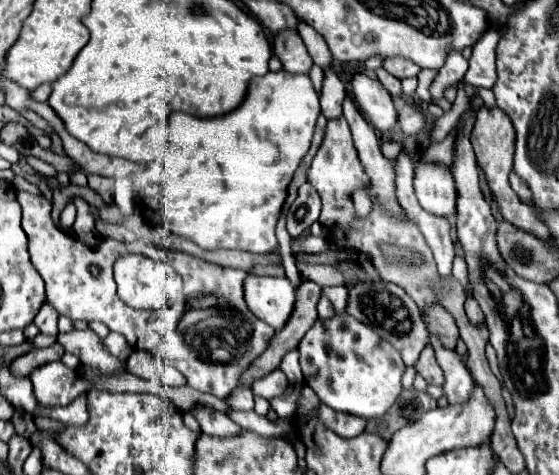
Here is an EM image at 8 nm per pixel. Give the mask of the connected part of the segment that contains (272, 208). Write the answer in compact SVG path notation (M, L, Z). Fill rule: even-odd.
M280 70L280 72L268 72L264 76L256 76L250 82L250 88L248 88L248 94L246 94L244 102L232 114L226 114L226 116L220 116L220 118L192 118L190 114L184 114L184 112L172 114L170 120L168 120L168 130L166 130L166 156L160 162L156 160L156 162L146 164L144 170L140 170L134 176L134 186L138 188L140 198L146 196L146 192L148 192L150 198L158 200L158 204L160 204L160 224L164 228L168 228L170 232L174 232L178 236L188 238L190 242L194 242L202 250L228 248L228 250L244 250L244 252L254 252L254 254L266 254L268 250L272 250L278 244L274 230L276 230L276 222L278 222L278 216L280 216L280 208L286 200L286 188L288 188L296 168L300 166L300 162L302 162L310 148L320 114L321 107L320 102L318 102L318 94L316 94L308 74L290 74L286 70Z

